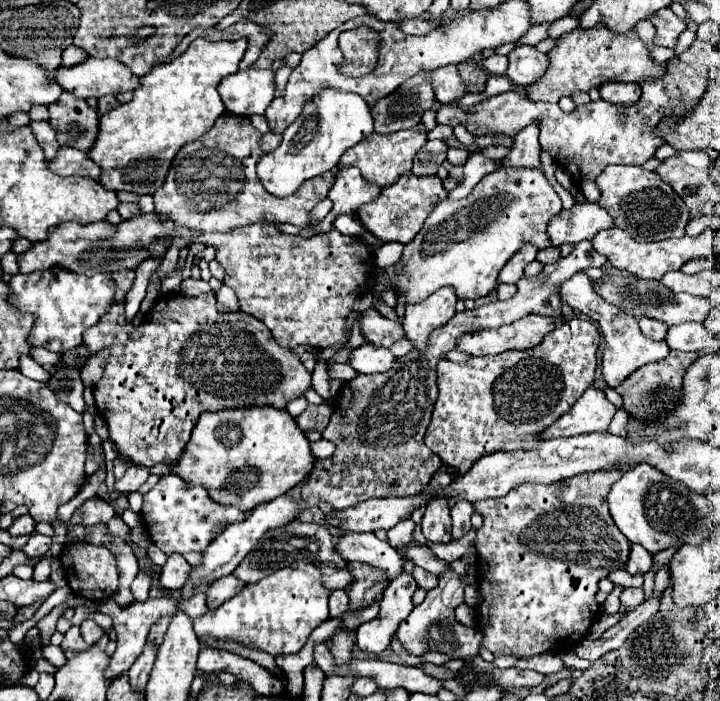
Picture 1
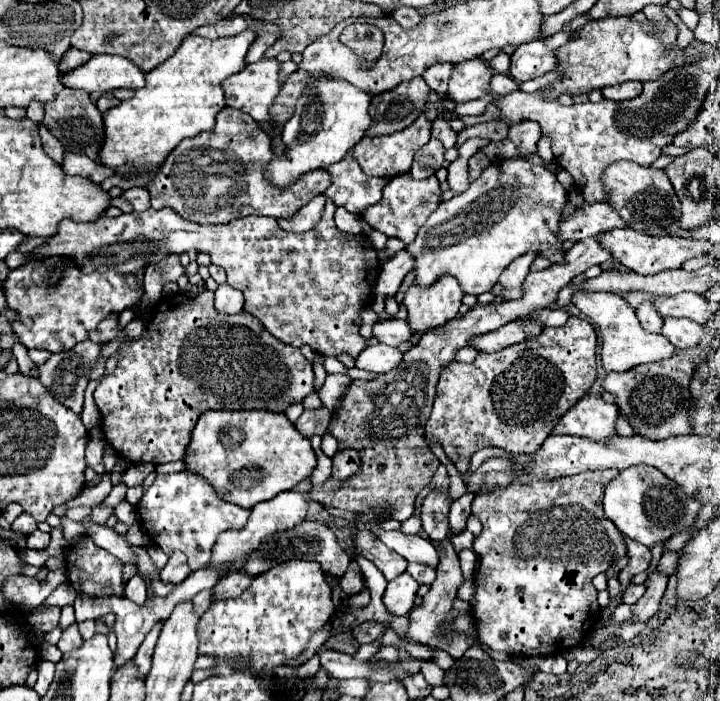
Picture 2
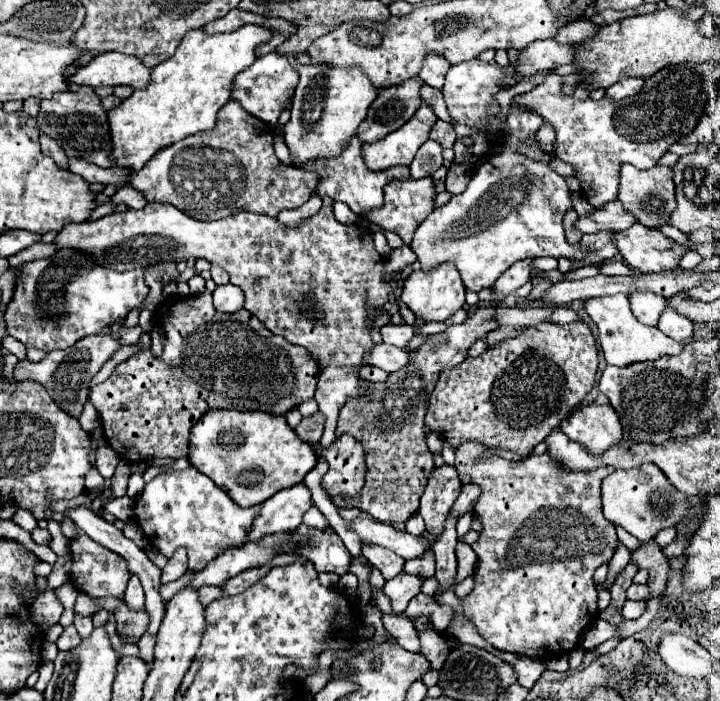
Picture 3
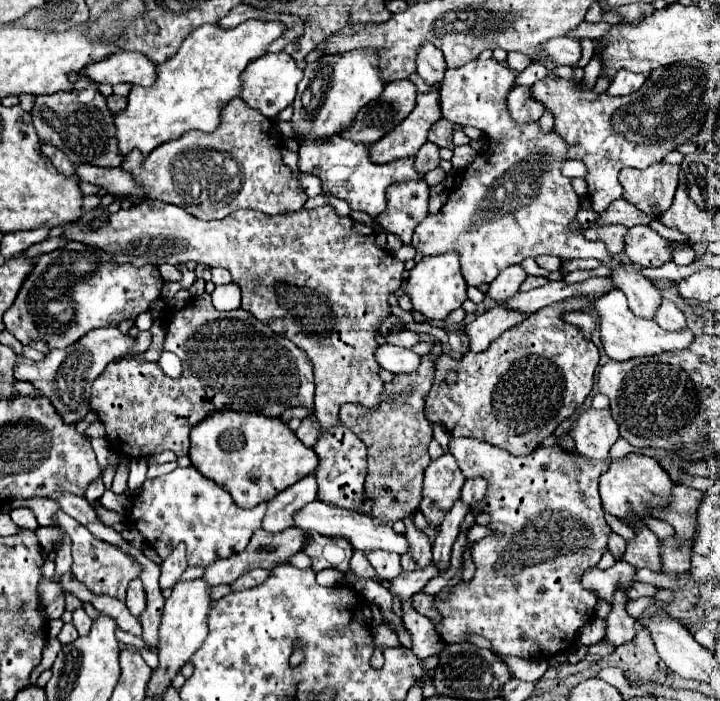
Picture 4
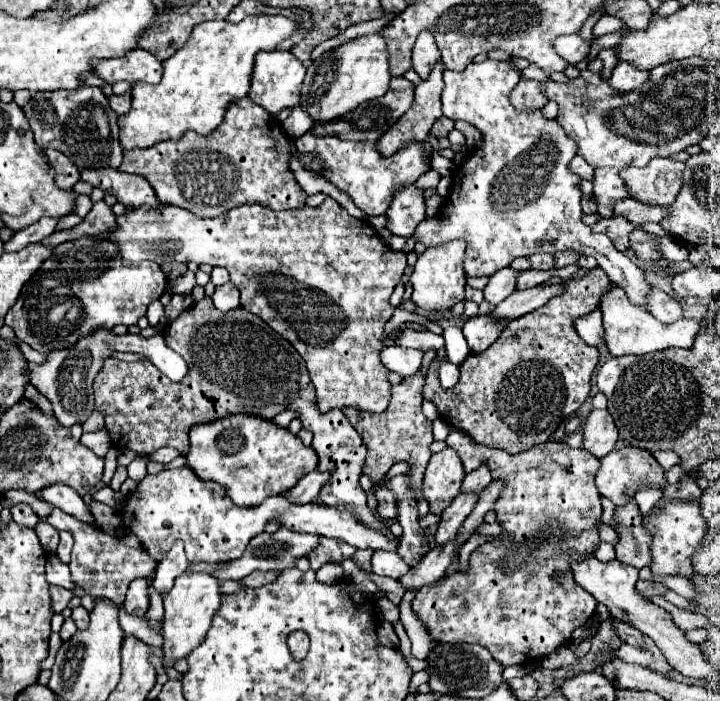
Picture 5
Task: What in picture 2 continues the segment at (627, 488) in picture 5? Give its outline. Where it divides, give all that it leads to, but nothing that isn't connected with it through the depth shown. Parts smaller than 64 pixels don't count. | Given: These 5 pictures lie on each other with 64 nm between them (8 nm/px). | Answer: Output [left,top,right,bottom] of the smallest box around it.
[604,464,702,548]

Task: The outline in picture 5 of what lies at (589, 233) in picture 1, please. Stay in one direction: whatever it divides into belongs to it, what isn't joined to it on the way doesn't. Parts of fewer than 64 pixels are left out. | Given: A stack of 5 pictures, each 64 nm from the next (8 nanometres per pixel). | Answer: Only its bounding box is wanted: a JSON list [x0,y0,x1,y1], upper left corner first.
[614,198,670,224]

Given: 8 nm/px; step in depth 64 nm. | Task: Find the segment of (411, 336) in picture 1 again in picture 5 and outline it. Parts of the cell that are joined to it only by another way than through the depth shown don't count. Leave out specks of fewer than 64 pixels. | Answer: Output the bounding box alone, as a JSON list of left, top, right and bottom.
[410,240,466,312]

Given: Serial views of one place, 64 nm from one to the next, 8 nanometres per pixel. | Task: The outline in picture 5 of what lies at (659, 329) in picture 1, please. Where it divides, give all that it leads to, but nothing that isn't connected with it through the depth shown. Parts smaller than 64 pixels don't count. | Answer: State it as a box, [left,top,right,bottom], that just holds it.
[414,60,648,308]

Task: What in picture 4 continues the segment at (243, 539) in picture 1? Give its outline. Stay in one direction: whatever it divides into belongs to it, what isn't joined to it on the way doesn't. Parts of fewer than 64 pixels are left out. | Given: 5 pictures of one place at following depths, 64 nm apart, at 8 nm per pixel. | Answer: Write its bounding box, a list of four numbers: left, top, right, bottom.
[262,474,318,532]

